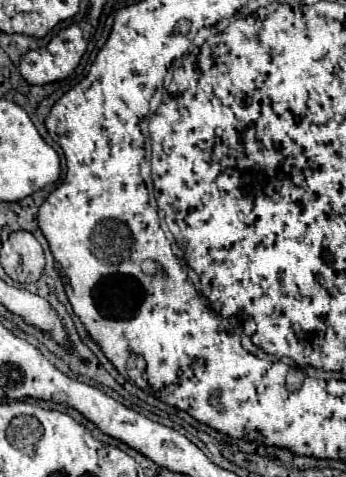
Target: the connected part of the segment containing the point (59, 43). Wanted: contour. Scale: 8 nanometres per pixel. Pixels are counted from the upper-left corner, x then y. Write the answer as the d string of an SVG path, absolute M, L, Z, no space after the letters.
M69 25L67 29L59 31L47 47L25 53L21 57L19 71L31 85L53 83L69 77L77 69L85 49L87 45L81 27Z

